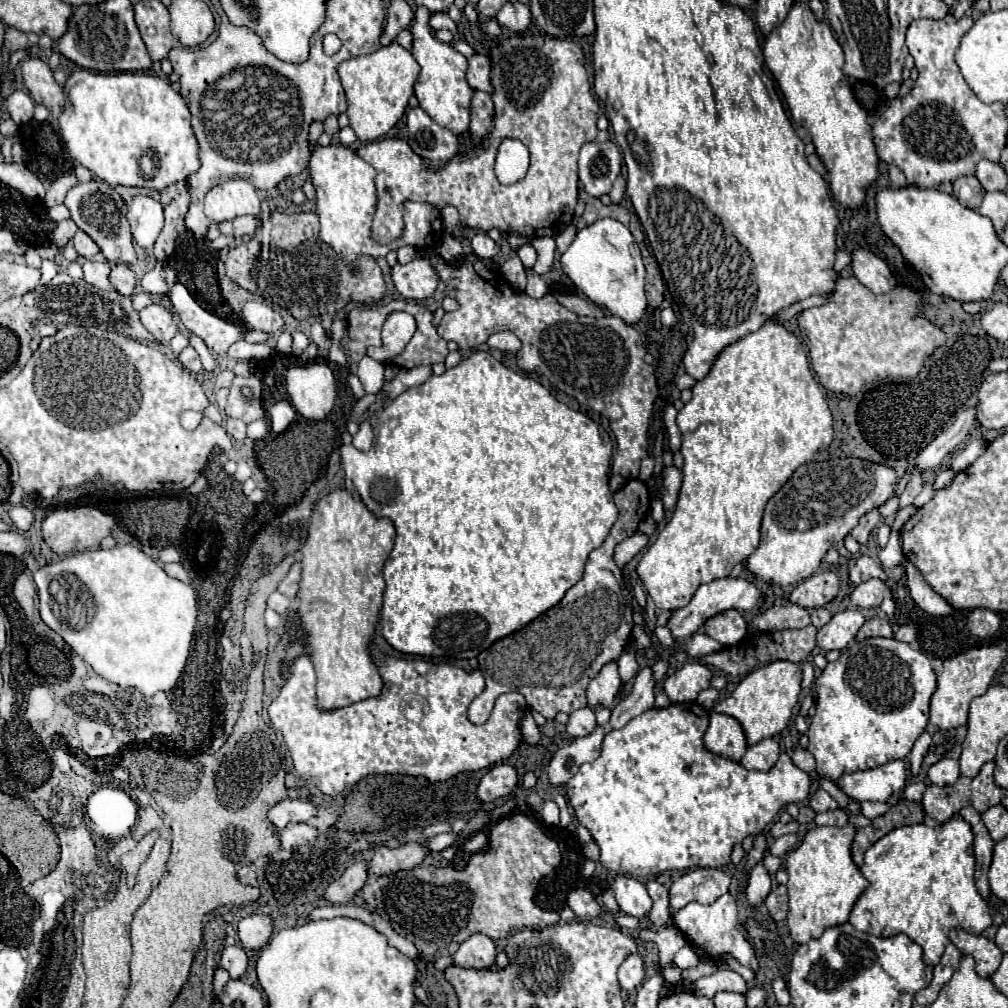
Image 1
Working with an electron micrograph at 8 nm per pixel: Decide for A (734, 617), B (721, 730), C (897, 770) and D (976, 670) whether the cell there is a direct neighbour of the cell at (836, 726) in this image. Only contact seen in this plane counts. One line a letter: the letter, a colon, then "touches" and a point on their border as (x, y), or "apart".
A: apart
B: apart
C: touches (870, 769)
D: touches (931, 696)

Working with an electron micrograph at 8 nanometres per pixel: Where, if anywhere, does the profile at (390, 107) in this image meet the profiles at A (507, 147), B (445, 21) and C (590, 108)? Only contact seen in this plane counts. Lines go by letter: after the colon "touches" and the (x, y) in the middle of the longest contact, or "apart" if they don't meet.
A: apart
B: apart
C: touches (374, 140)

